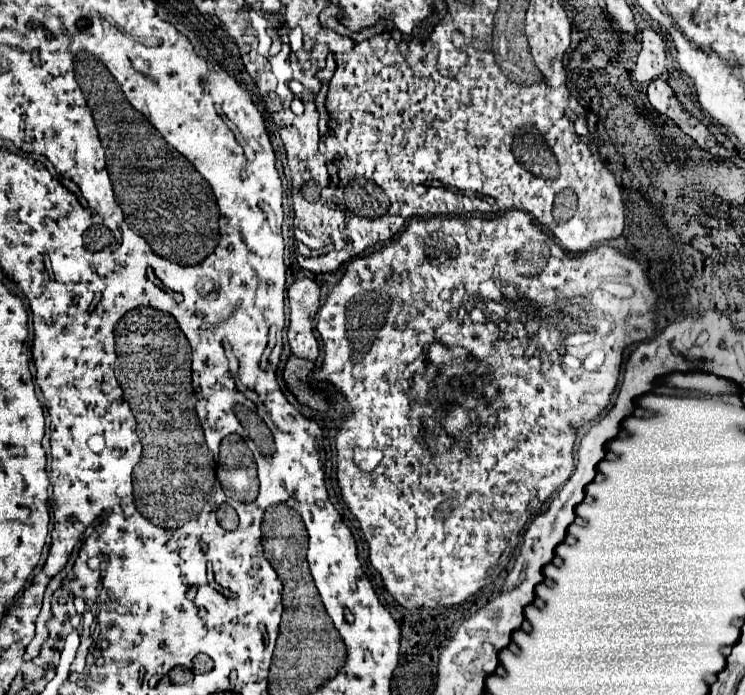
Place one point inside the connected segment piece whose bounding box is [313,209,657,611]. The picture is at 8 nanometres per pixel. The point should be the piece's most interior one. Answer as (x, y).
(437, 529)

